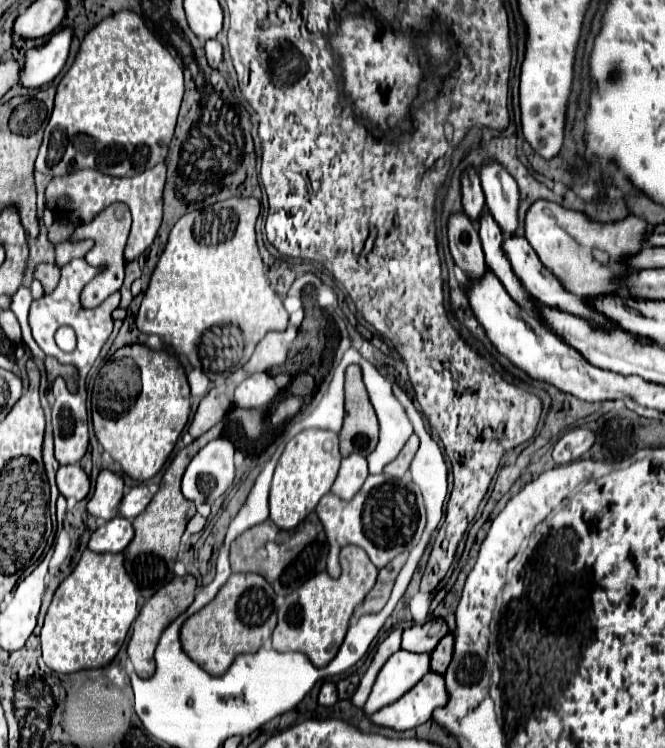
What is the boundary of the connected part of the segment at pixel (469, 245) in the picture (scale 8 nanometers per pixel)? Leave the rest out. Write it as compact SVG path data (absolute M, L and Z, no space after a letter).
M464 213L452 215L448 221L448 241L454 263L464 271L464 275L472 281L480 279L486 273L486 263L476 223L472 223Z

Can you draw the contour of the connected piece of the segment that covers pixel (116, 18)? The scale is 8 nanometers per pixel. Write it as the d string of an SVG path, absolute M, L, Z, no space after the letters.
M118 11L102 19L82 41L80 51L56 87L56 103L44 131L44 141L36 159L36 171L50 177L78 169L98 169L112 177L134 177L164 161L178 109L184 95L184 75L168 49L148 31L134 11Z

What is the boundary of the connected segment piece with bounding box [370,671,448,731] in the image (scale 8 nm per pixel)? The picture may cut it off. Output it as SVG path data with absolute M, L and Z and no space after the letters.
M430 671L420 683L416 683L416 687L412 687L412 691L408 691L408 695L370 715L370 723L392 731L408 731L426 723L432 717L432 711L446 701L448 693L444 677Z

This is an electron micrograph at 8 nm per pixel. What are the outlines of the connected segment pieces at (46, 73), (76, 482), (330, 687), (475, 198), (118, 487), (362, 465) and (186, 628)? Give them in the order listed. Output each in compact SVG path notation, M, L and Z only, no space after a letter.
M70 27L54 33L44 47L26 51L26 67L20 73L20 87L42 87L50 83L66 65L74 31Z
M64 465L56 475L58 489L66 499L82 501L90 491L90 479L80 465Z
M324 683L322 689L320 689L320 693L318 693L318 703L324 705L324 707L332 707L336 701L338 701L336 685L334 683Z
M474 169L462 175L462 205L464 205L464 213L472 221L478 221L480 215L484 213L484 193L480 187L480 177Z
M104 469L96 479L96 489L88 501L88 513L102 519L114 519L118 515L118 505L124 495L124 481L120 475Z
M352 453L350 457L342 459L340 465L340 473L332 485L332 493L338 495L340 499L352 499L356 495L356 491L360 491L360 487L364 485L364 479L368 477L368 465L366 459Z
M234 573L212 603L194 613L180 631L182 649L206 673L220 677L240 653L256 653L276 627L274 589L256 573Z

